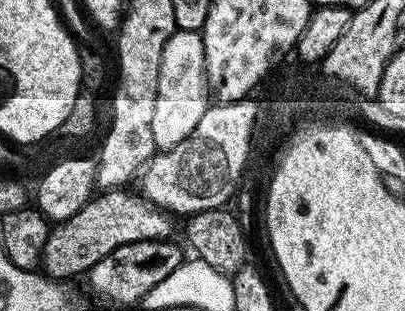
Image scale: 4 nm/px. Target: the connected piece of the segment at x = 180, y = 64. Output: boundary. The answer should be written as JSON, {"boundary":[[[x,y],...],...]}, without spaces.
{"boundary":[[[200,31],[173,32],[163,46],[163,62],[159,62],[159,86],[155,94],[155,114],[151,118],[151,134],[157,148],[164,150],[178,146],[203,118],[210,99],[209,85],[205,82],[205,55]]]}

